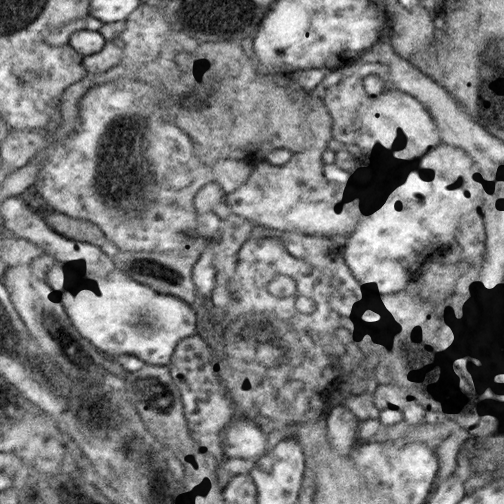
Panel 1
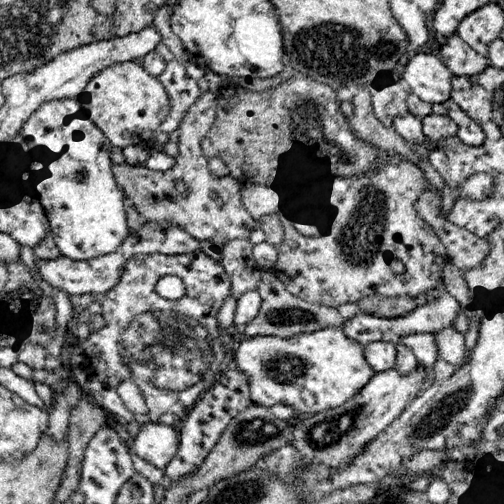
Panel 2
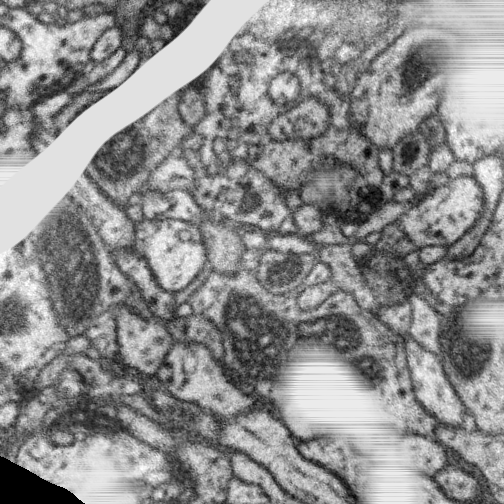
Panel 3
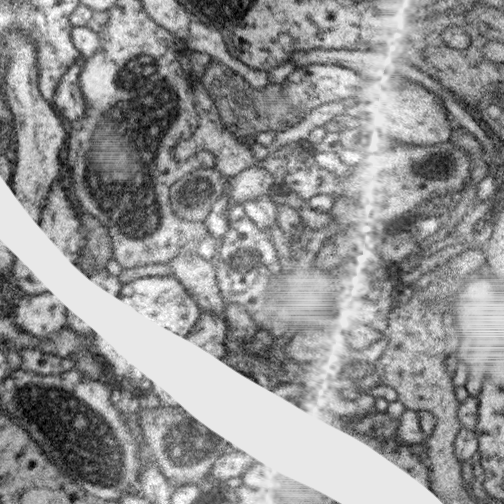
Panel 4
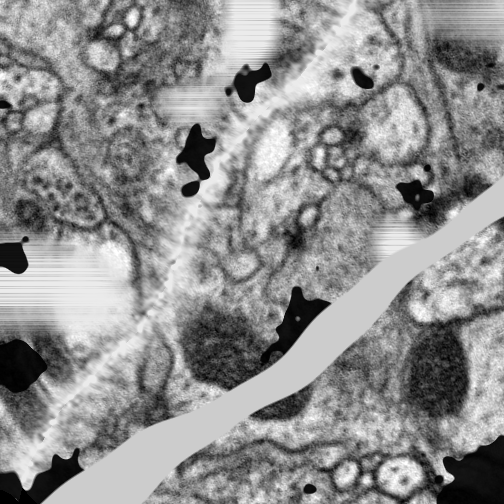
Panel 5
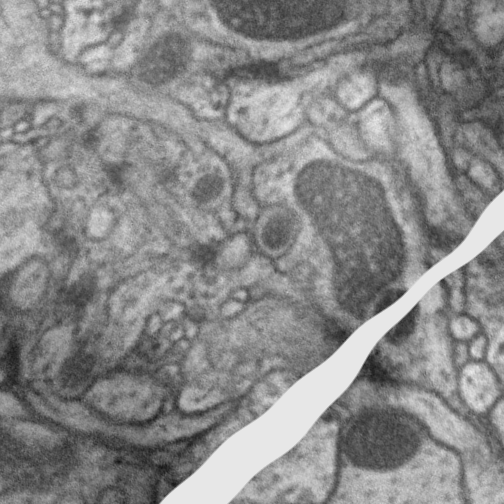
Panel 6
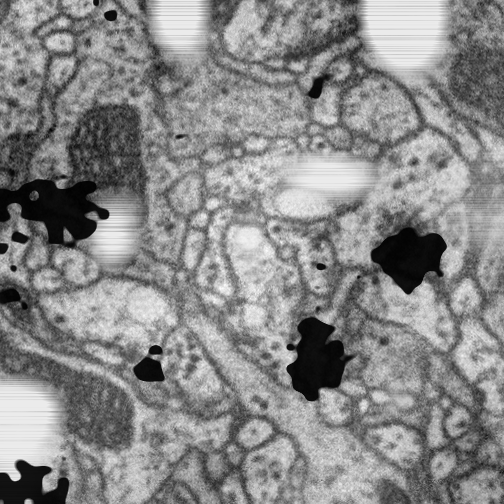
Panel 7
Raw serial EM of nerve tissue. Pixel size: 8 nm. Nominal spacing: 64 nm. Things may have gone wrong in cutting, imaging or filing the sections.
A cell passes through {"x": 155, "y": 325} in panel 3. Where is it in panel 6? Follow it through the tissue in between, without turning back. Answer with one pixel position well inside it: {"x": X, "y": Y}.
{"x": 353, "y": 90}

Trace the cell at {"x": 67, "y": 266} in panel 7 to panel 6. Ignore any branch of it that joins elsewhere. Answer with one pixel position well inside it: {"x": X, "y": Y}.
{"x": 323, "y": 110}

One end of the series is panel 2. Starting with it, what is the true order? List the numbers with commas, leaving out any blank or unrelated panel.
2, 1, 5, 7, 6, 4, 3

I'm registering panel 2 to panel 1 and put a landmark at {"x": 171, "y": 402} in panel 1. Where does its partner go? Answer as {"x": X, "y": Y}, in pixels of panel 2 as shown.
{"x": 233, "y": 435}

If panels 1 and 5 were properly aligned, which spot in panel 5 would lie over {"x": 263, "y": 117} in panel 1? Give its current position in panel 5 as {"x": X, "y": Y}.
{"x": 337, "y": 252}

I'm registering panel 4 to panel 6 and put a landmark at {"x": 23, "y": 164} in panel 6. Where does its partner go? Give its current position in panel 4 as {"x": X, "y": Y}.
{"x": 397, "y": 366}

